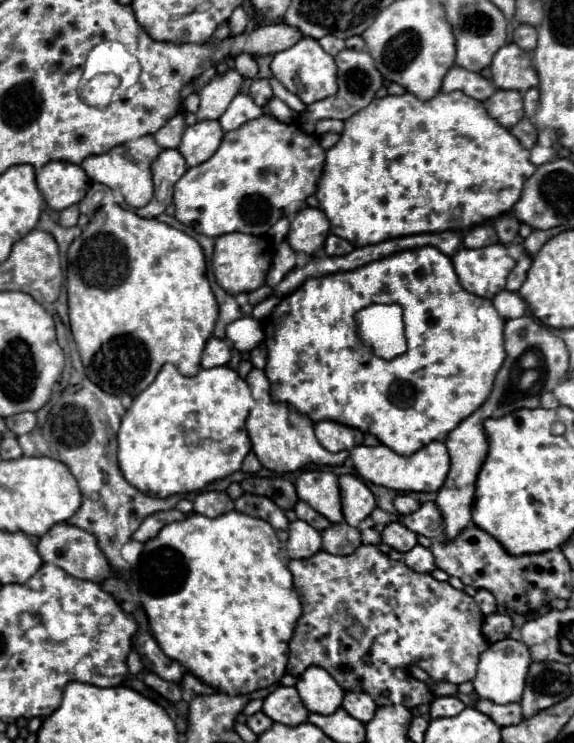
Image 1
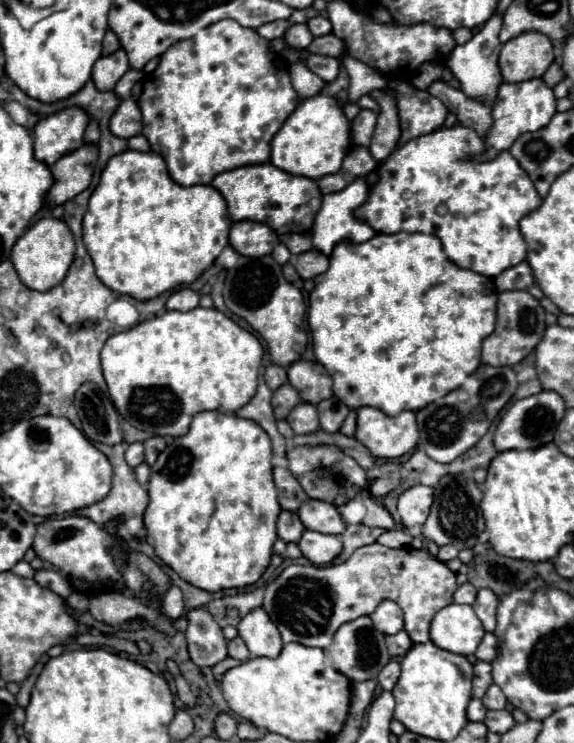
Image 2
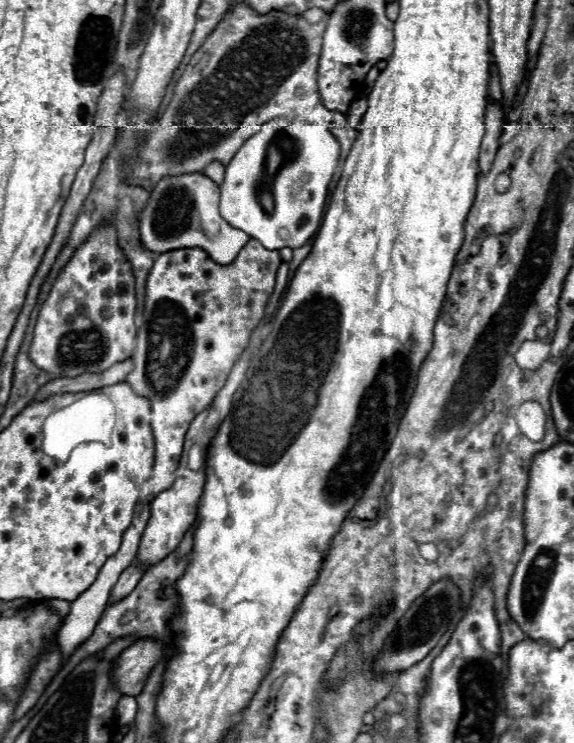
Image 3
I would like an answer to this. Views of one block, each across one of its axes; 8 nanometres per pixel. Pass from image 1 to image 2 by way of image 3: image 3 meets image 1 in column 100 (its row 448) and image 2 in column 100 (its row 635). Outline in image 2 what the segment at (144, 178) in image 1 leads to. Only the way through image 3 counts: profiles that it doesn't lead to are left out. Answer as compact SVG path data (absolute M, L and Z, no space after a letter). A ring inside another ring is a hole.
M118 50L110 56L102 56L92 70L92 82L98 90L114 90L116 82L130 70L124 50Z

